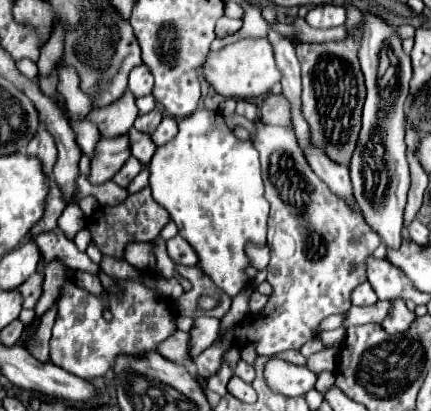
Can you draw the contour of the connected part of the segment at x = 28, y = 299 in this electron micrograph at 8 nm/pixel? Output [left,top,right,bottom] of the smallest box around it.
[19,273,43,309]

